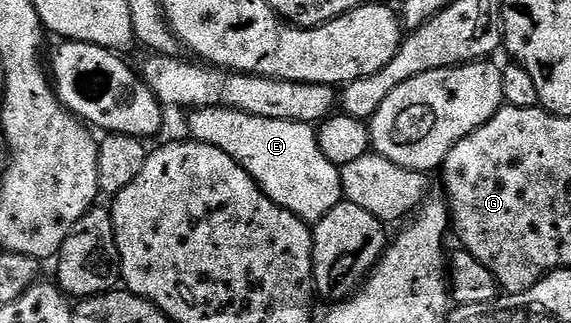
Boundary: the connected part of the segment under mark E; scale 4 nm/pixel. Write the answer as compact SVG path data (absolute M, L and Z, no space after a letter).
M197 110L190 115L187 126L191 129L190 137L196 142L204 142L210 146L221 148L281 208L293 212L303 222L314 224L320 222L333 208L337 208L339 202L344 201L343 189L341 188L340 167L333 165L325 156L319 147L319 135L316 127L309 122L290 122L289 120L265 120L261 116L249 116L240 110Z

